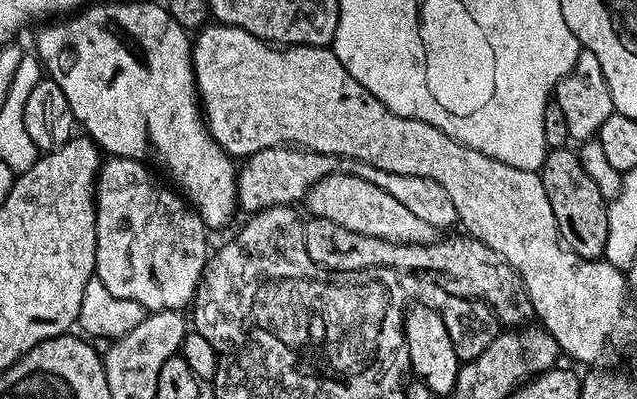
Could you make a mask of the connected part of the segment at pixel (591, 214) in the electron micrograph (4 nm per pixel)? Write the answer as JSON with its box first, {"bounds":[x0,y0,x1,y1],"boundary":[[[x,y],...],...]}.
{"bounds":[541,148,609,259],"boundary":[[[571,148],[548,149],[541,177],[545,184],[545,196],[549,196],[549,204],[553,204],[553,216],[557,220],[557,228],[559,235],[563,237],[563,243],[573,252],[577,252],[577,256],[602,259],[609,226],[608,199],[601,196],[597,184],[593,184],[592,178],[589,177],[589,172],[581,168],[578,153]]]}

